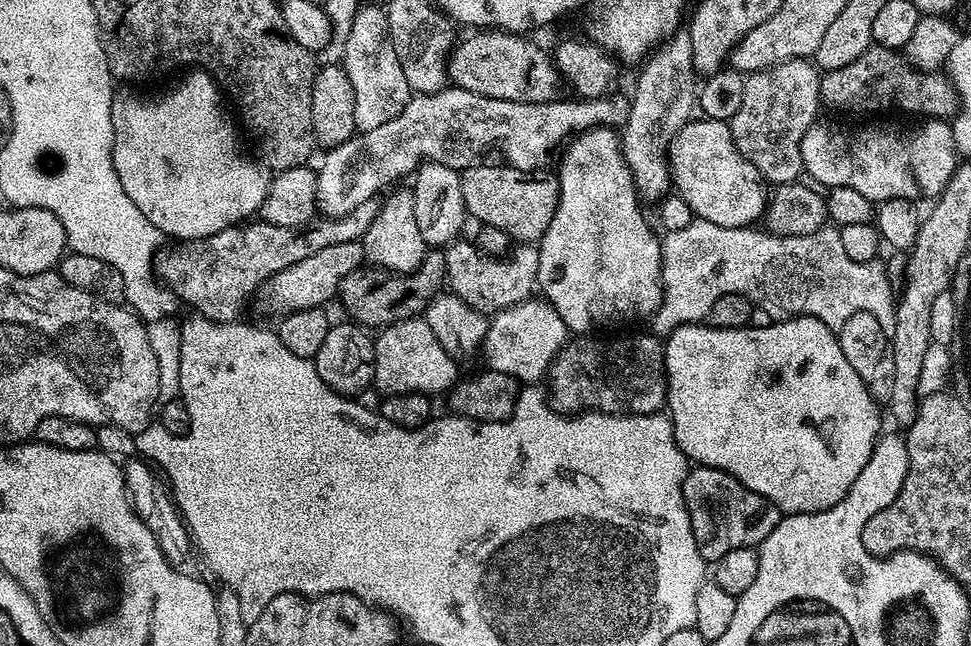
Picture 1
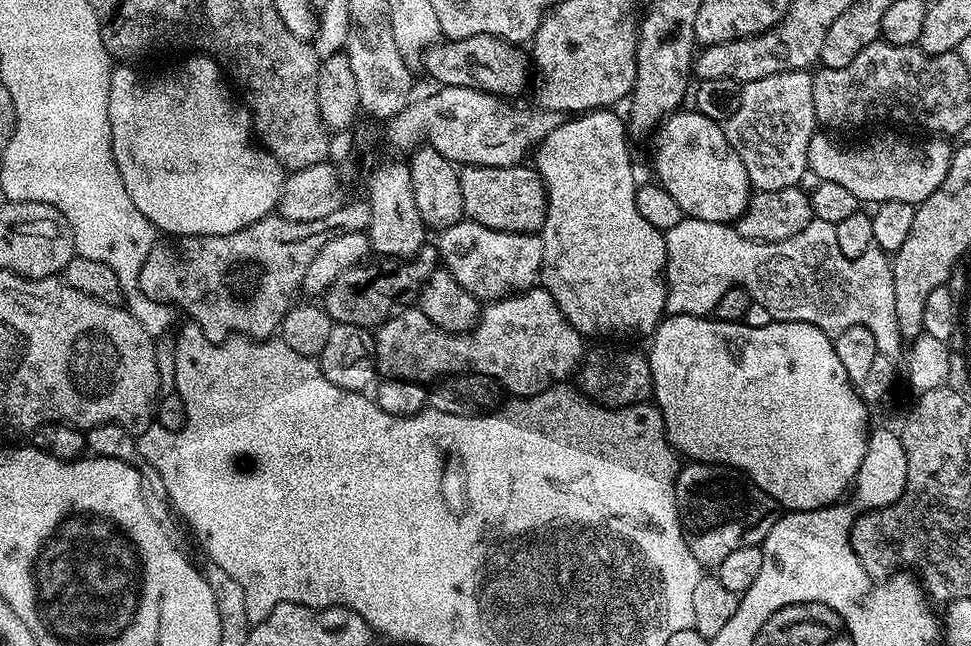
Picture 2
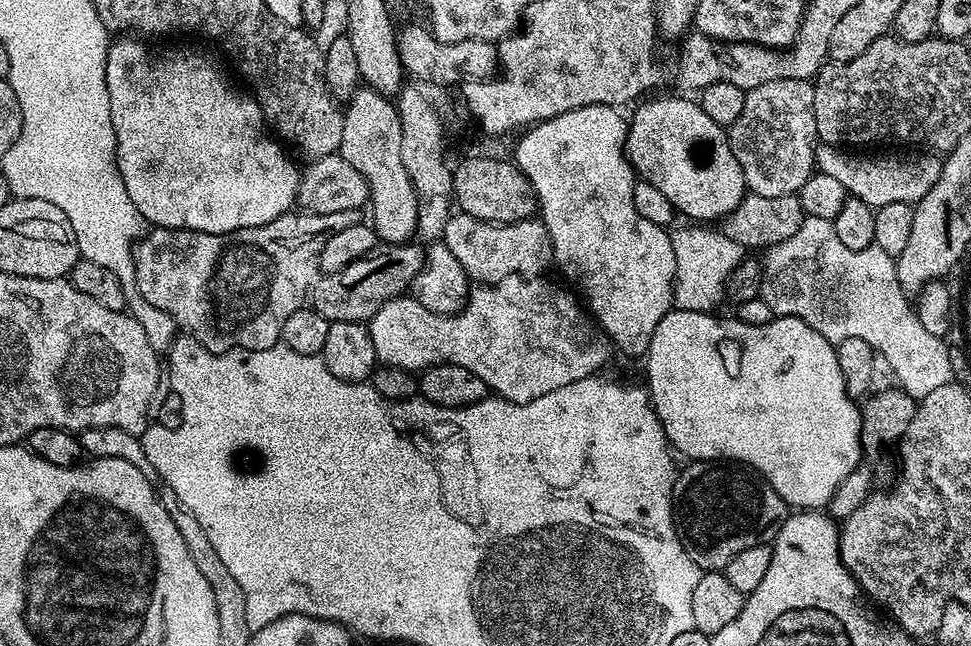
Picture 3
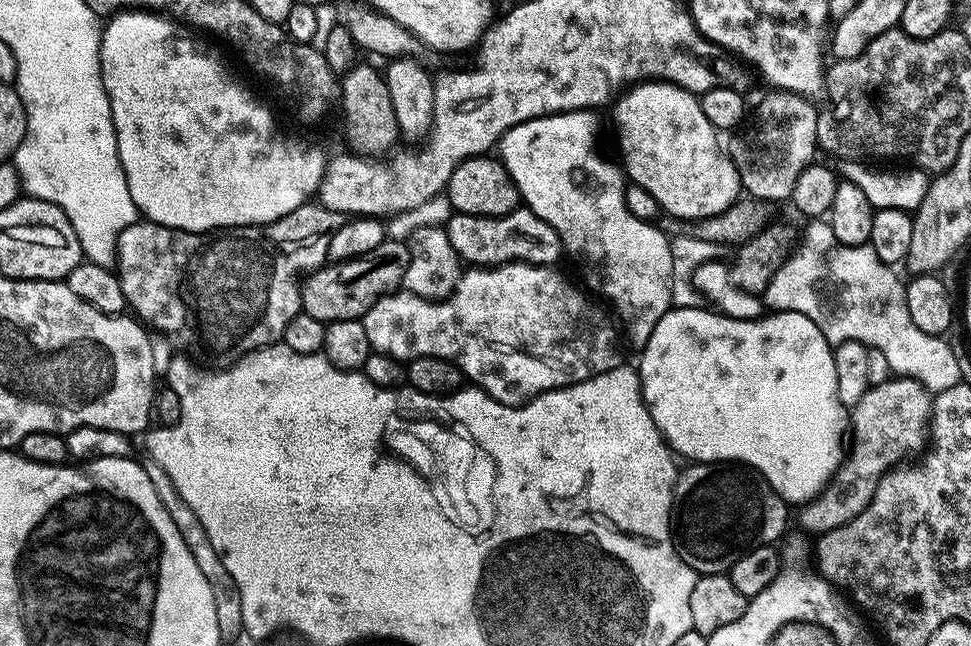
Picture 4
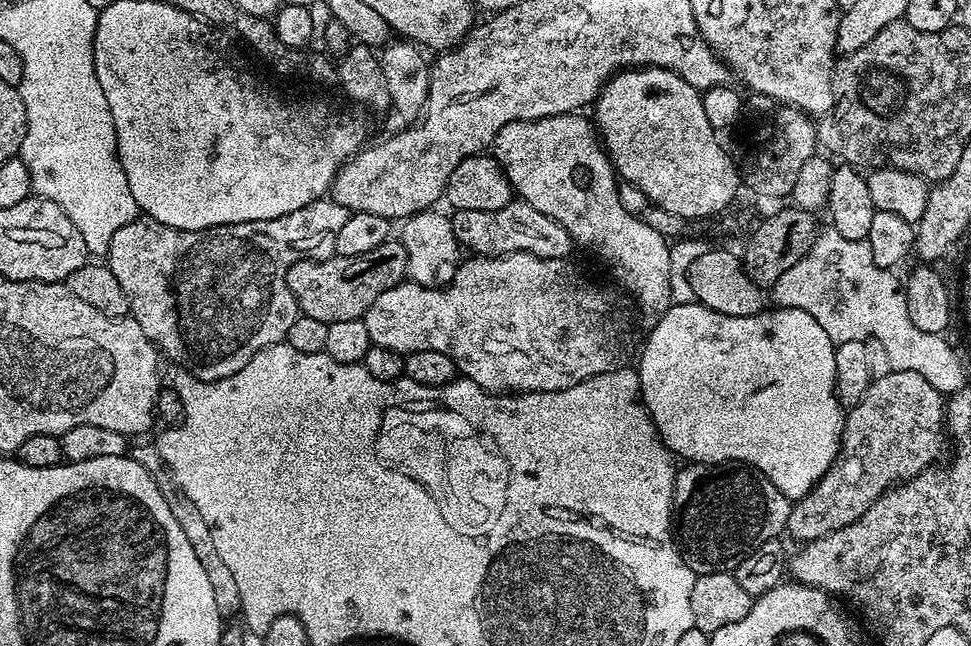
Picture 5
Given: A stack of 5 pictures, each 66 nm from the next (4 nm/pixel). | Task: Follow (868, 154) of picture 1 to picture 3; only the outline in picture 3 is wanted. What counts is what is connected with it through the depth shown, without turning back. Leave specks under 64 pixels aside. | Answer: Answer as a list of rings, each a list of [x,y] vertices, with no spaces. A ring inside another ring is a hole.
[[[821,143],[815,149],[815,167],[819,171],[830,174],[842,182],[849,196],[857,196],[872,209],[890,206],[890,202],[906,202],[915,205],[938,182],[938,174],[942,163],[936,154],[920,154],[924,156],[884,156],[881,160],[871,160],[868,156],[855,156],[855,151],[845,150],[834,144]]]

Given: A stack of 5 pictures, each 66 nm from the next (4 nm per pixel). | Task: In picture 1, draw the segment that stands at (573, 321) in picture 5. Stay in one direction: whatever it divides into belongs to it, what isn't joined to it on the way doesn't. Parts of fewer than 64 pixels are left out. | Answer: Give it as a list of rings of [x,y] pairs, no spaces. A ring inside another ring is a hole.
[[[529,298],[503,308],[489,319],[482,357],[491,371],[510,374],[521,385],[532,386],[549,375],[549,368],[569,340],[568,327],[558,318],[558,310],[543,298]],[[423,318],[398,320],[379,329],[374,343],[378,351],[374,354],[372,384],[384,396],[420,392],[424,396],[436,398],[439,392],[447,393],[457,383],[457,357],[449,354],[442,342],[434,338],[434,330],[430,330]]]

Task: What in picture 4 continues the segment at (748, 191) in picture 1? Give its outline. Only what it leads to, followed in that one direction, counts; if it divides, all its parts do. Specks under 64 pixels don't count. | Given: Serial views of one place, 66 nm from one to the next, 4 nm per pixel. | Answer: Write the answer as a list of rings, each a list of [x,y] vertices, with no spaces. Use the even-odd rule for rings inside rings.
[[[641,82],[629,87],[615,104],[616,132],[620,135],[620,152],[624,155],[623,171],[631,183],[650,190],[650,194],[654,194],[665,213],[680,219],[702,219],[722,214],[741,198],[739,172],[722,147],[721,133],[717,132],[714,126],[710,126],[706,114],[702,114],[697,93],[687,92],[676,84]]]

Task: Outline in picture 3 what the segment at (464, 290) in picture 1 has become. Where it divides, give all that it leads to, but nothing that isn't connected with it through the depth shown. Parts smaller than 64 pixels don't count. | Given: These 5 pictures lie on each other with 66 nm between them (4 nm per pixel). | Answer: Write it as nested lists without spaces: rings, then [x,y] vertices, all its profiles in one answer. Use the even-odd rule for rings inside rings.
[[[457,211],[444,224],[442,242],[450,246],[450,254],[462,262],[462,270],[466,270],[469,281],[480,284],[496,284],[507,276],[527,276],[536,278],[547,264],[553,263],[552,243],[544,221],[539,218],[529,218],[495,224],[482,218],[474,218],[470,214]]]

